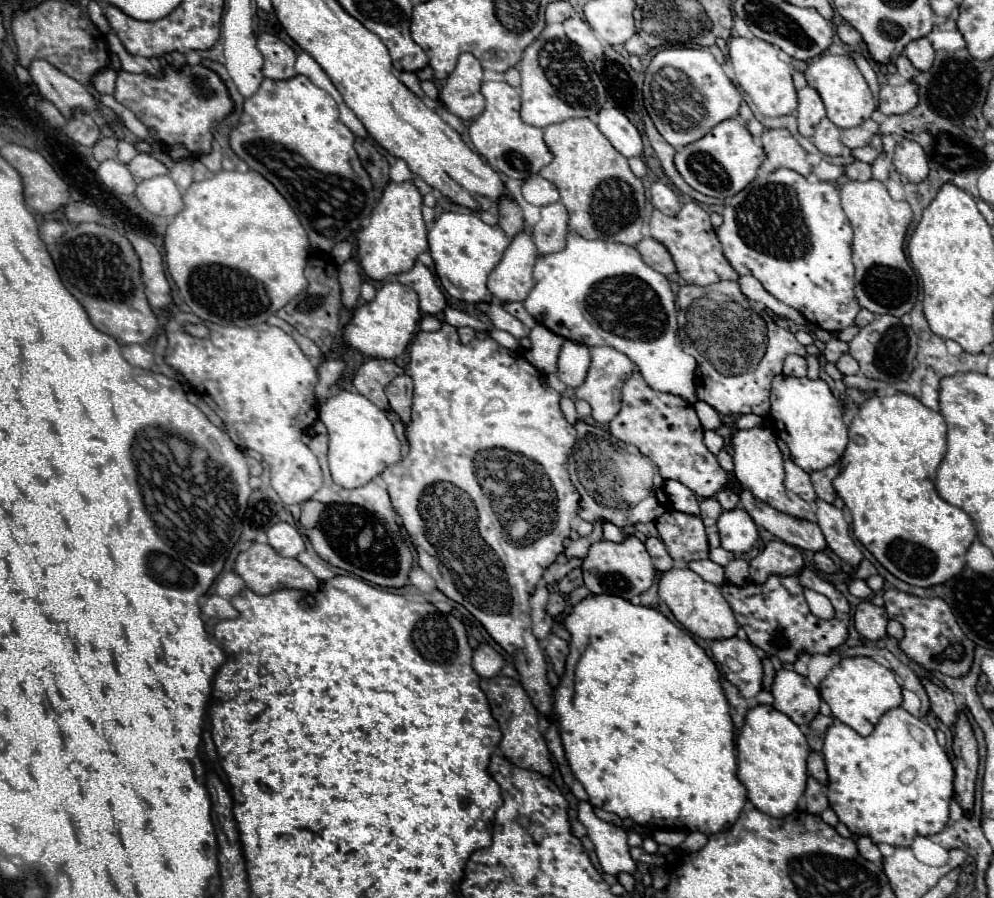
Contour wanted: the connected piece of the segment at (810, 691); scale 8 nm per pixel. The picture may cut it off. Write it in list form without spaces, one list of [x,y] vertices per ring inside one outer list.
[[[776,671],[772,695],[774,709],[782,711],[798,725],[808,725],[820,711],[820,695],[816,687],[796,671]]]

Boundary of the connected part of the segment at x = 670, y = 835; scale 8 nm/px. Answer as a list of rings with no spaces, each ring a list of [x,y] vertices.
[[[656,831],[654,833],[654,841],[658,841],[660,845],[668,845],[672,849],[678,849],[678,845],[684,841],[684,833],[680,831]]]

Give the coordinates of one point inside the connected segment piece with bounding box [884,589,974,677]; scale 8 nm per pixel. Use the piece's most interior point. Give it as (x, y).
(929, 627)

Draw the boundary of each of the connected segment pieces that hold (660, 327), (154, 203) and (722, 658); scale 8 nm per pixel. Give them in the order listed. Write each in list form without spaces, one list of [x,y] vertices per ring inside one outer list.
[[[568,231],[566,247],[562,251],[536,259],[534,287],[522,303],[538,323],[556,335],[588,347],[608,345],[628,355],[644,381],[656,391],[672,393],[688,403],[696,403],[696,361],[682,351],[676,335],[674,293],[668,279],[648,267],[636,247],[584,239],[578,233]]]
[[[168,175],[138,183],[136,197],[150,213],[160,217],[174,217],[184,207],[178,185]]]
[[[738,637],[714,641],[712,655],[724,667],[726,679],[738,687],[742,697],[754,697],[762,689],[762,661],[750,641]]]

